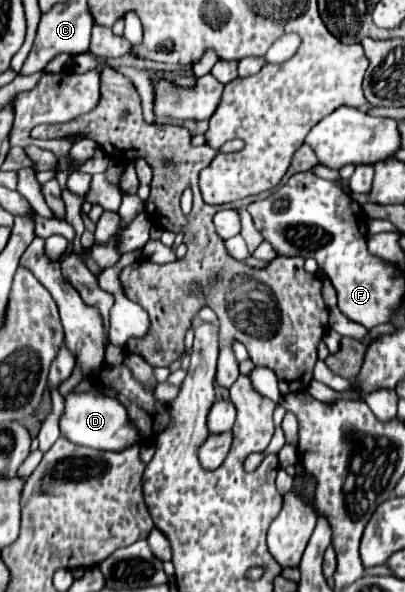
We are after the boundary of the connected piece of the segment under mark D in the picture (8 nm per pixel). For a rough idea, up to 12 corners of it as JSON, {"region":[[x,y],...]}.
{"region":[[100,392],[64,398],[60,432],[78,446],[138,444],[126,408]]}

